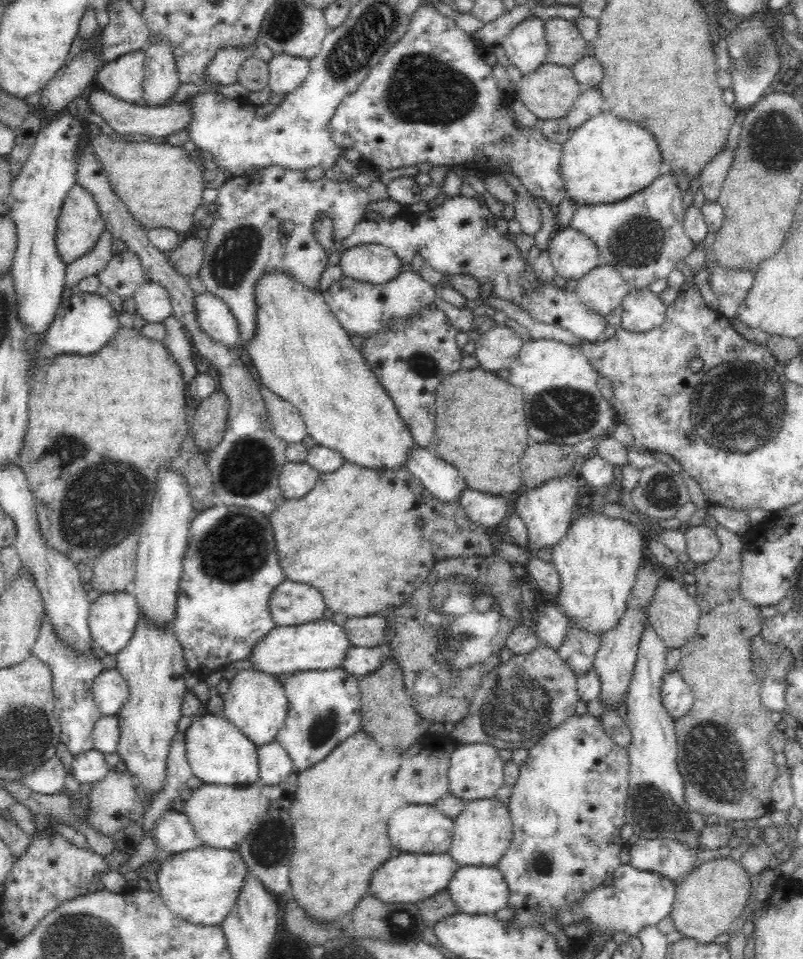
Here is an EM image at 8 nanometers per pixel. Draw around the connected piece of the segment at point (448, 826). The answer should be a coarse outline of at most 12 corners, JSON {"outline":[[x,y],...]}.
{"outline":[[407,804],[388,820],[402,853],[446,853],[454,819]]}

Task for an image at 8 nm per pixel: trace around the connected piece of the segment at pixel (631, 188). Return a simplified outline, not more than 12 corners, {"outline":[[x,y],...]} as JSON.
{"outline":[[607,108],[570,132],[568,197],[609,204],[664,171],[652,134]]}

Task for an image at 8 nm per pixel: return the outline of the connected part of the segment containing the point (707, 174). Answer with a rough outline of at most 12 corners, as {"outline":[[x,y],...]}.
{"outline":[[726,148],[700,172],[705,201],[717,202],[735,157]]}

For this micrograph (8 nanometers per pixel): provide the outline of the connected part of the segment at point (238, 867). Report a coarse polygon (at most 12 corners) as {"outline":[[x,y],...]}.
{"outline":[[236,850],[162,856],[164,904],[221,925],[249,872]]}

